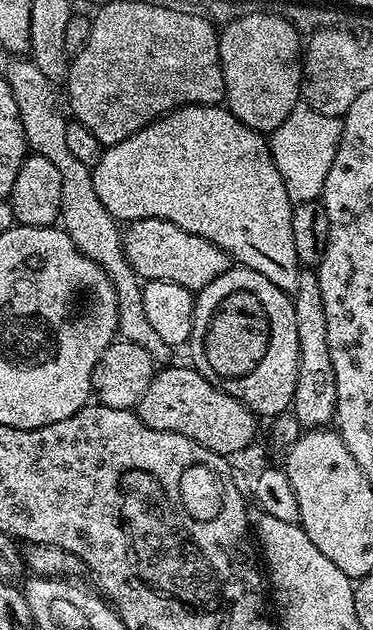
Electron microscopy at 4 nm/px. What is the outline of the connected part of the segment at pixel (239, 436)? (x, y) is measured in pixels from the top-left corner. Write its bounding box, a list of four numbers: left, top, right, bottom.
[135,365,259,455]

